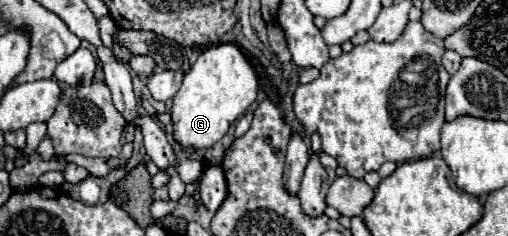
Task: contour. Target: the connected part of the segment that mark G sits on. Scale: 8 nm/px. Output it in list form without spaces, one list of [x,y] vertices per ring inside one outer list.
[[[223,43],[205,49],[185,73],[183,85],[173,97],[173,139],[183,149],[207,149],[215,145],[227,133],[229,125],[245,115],[245,111],[255,103],[257,91],[257,73],[237,45]]]

